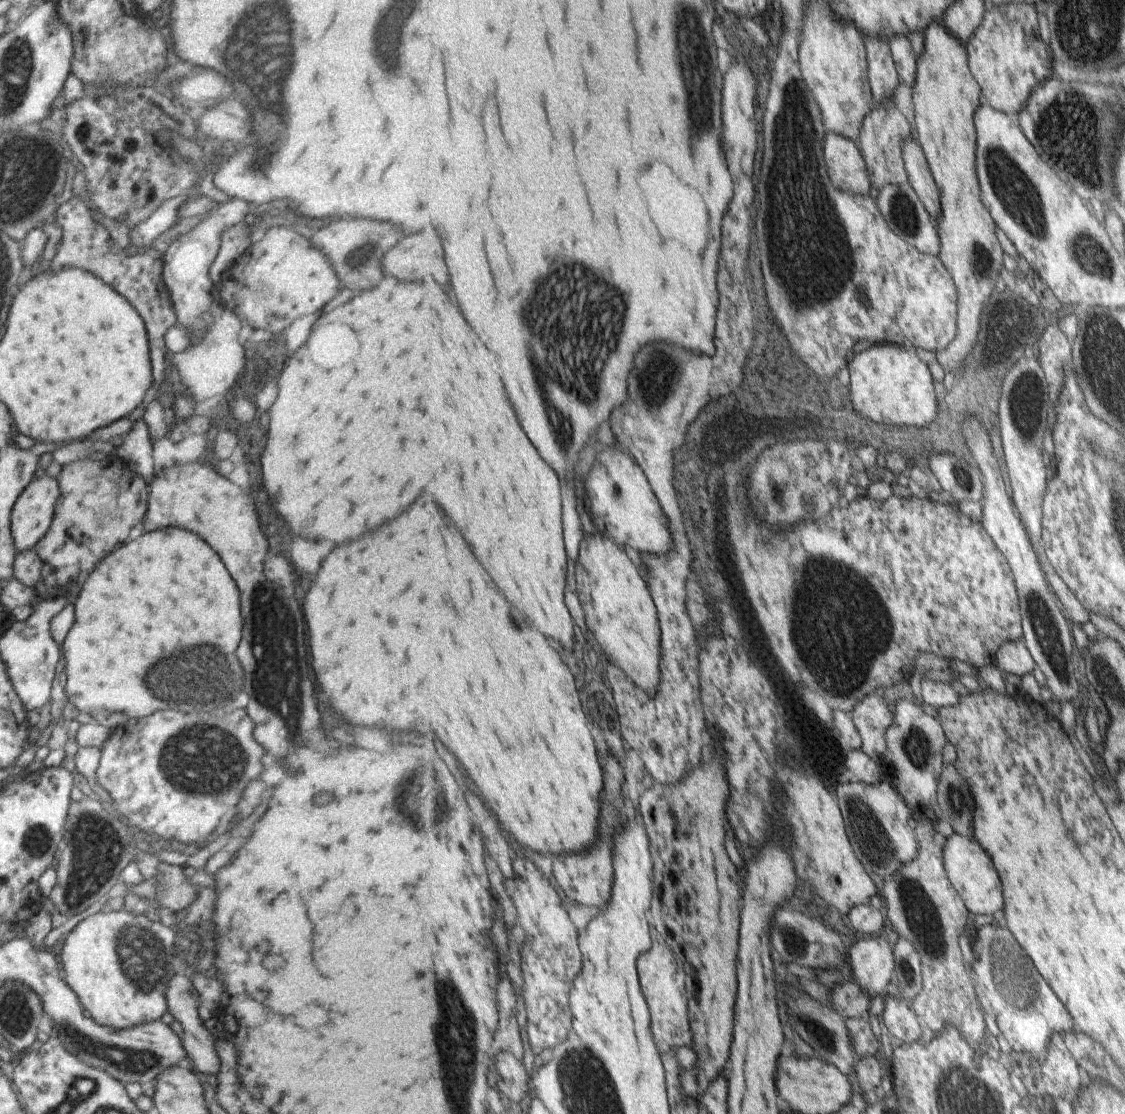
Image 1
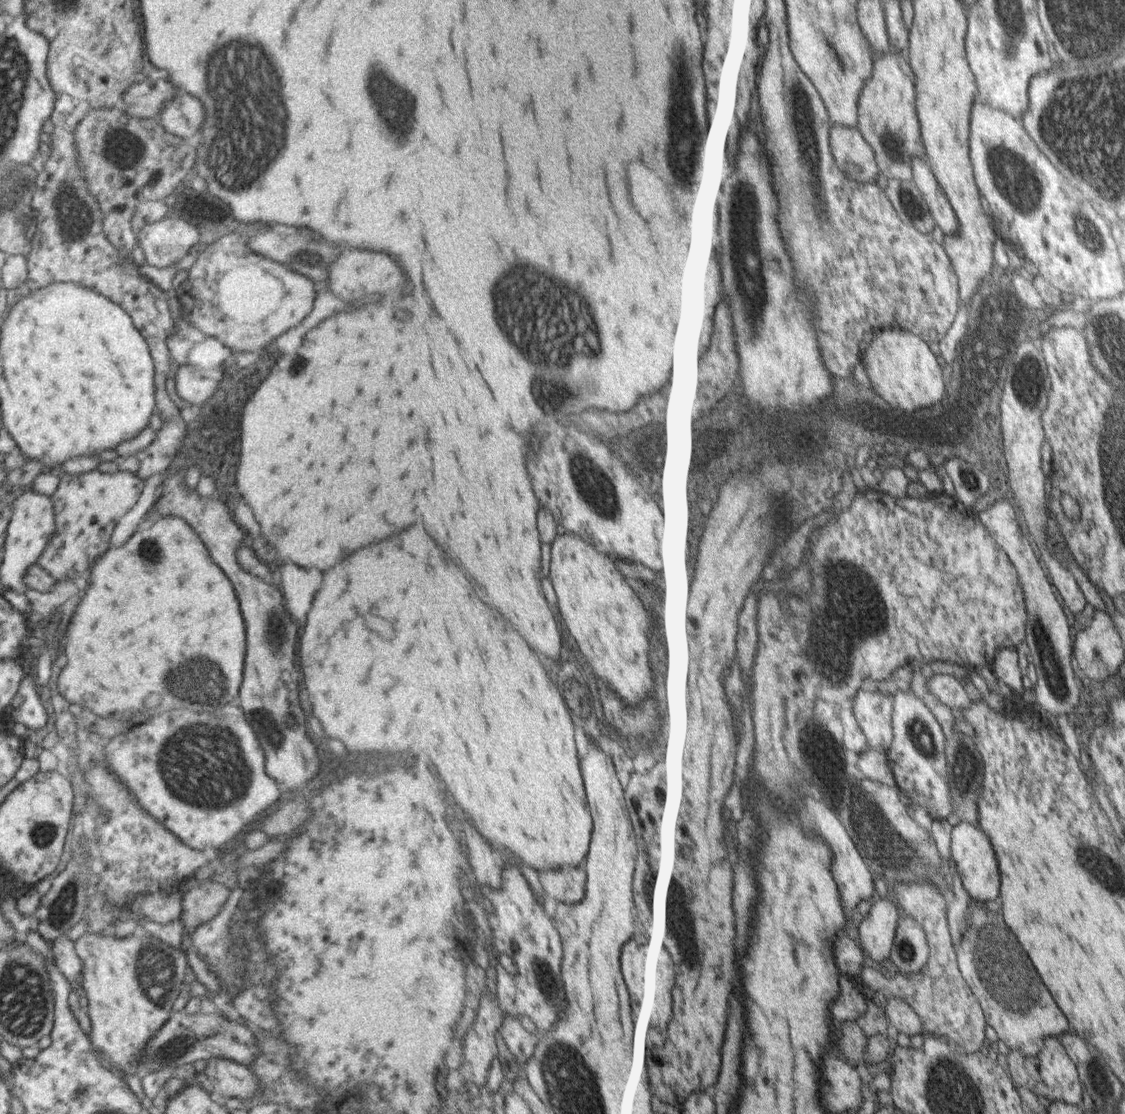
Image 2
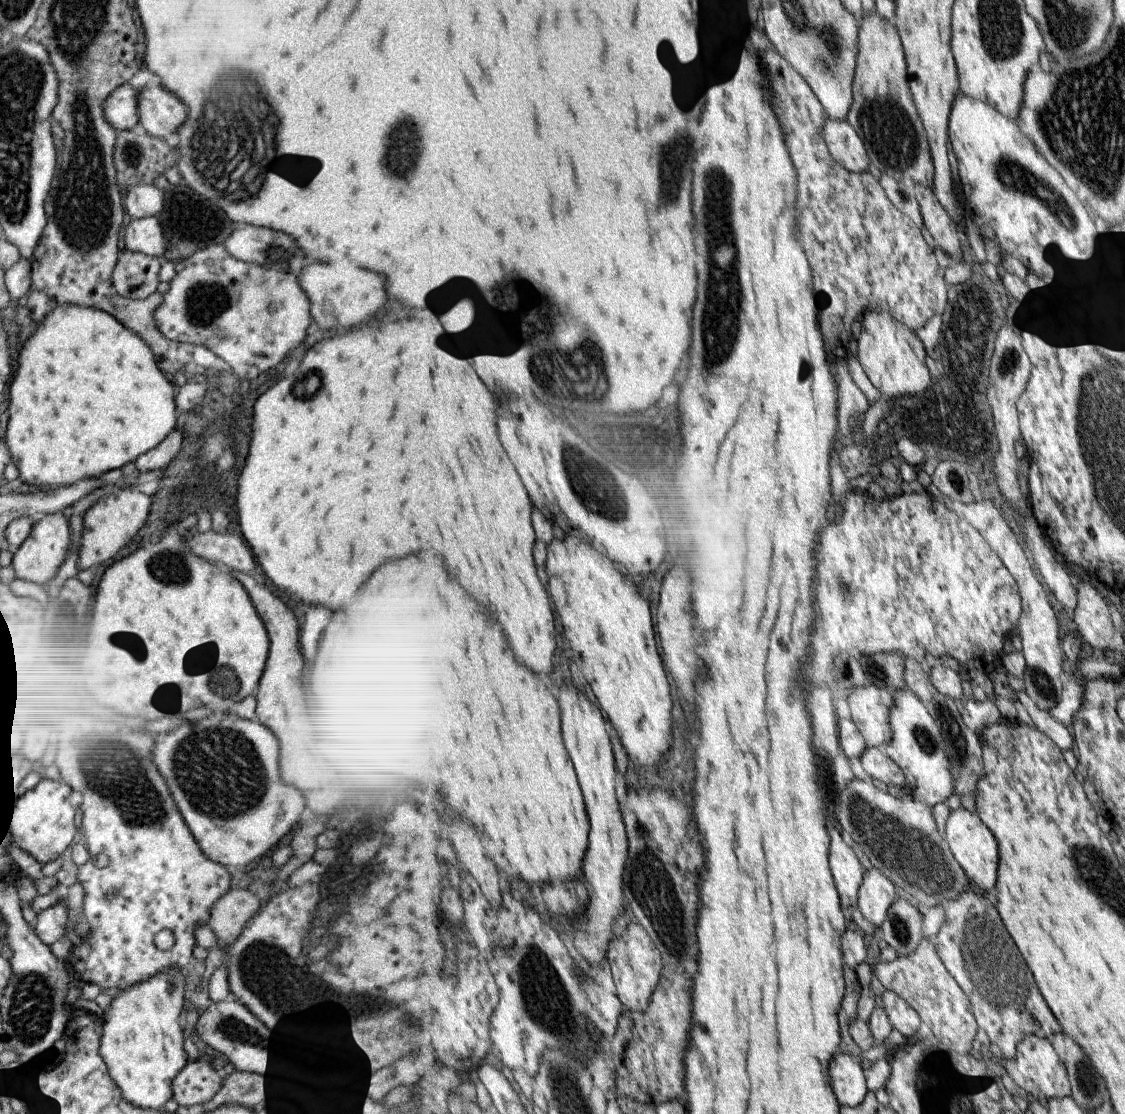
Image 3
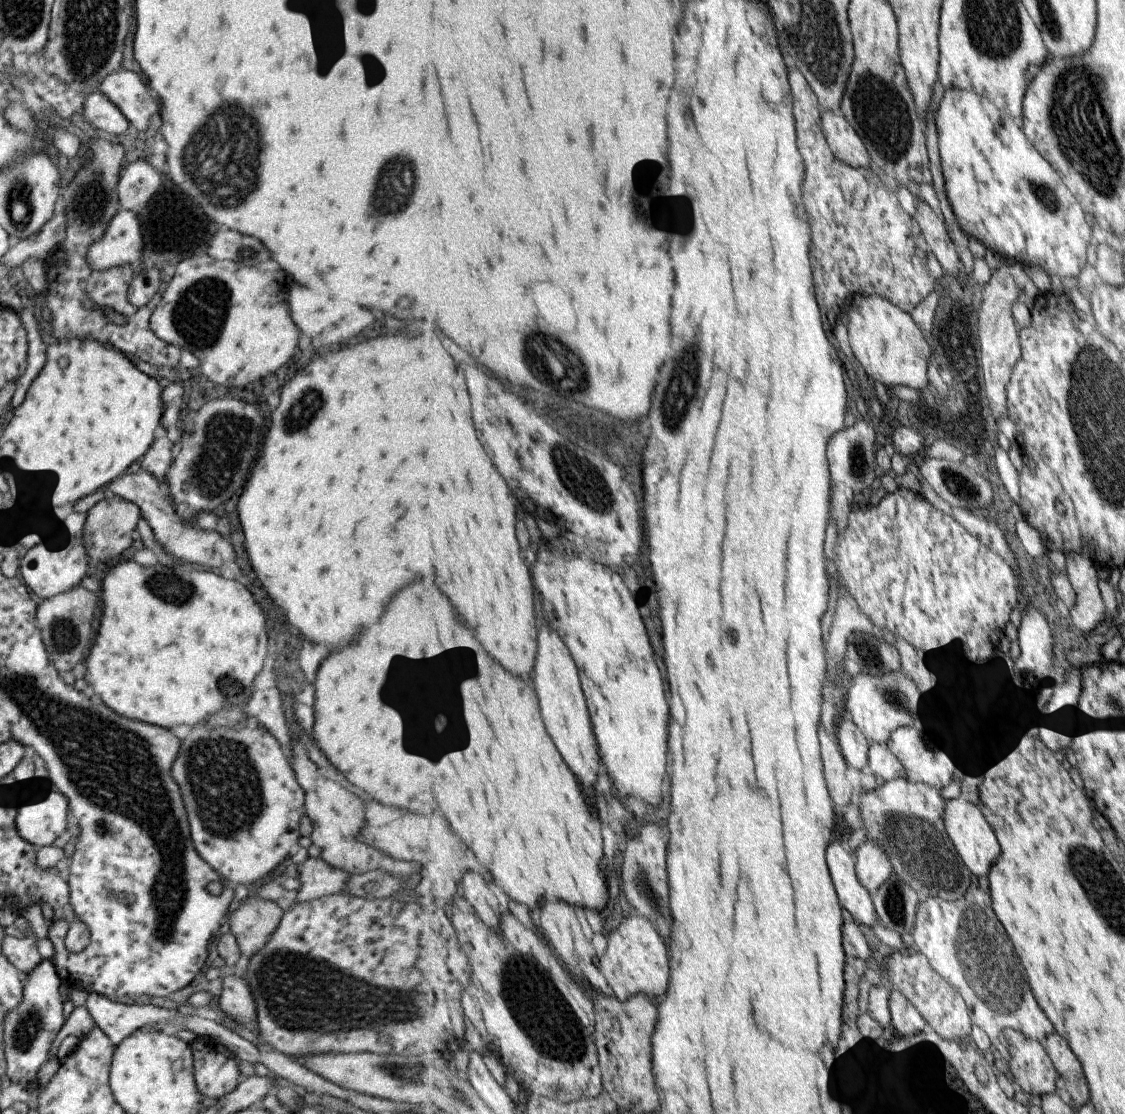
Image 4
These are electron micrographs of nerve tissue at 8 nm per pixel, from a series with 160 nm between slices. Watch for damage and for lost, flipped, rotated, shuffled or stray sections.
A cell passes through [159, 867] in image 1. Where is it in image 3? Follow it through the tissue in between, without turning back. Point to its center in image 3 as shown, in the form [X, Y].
[226, 919]

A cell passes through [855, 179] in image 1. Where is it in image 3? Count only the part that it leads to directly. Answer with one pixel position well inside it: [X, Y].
[843, 139]

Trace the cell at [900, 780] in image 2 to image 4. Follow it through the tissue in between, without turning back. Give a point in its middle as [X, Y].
[929, 750]

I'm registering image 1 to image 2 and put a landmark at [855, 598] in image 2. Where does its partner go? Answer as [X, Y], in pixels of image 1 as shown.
[848, 597]

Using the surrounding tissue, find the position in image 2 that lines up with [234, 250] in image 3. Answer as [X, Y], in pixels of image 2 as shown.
[226, 249]

